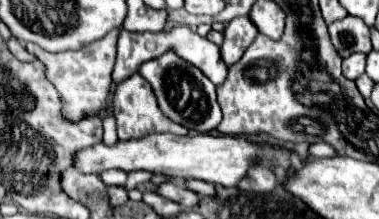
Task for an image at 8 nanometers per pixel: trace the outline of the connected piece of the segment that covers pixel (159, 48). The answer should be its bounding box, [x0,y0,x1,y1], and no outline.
[114,26,228,84]

